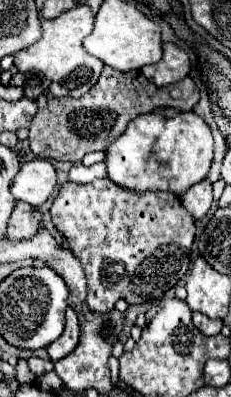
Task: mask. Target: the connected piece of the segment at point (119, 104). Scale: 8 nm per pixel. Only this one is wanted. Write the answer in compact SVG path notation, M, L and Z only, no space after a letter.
M105 66L97 84L81 98L55 98L49 96L47 106L41 108L29 126L31 152L39 158L53 158L61 162L79 162L87 152L105 150L115 138L119 138L127 124L139 116L157 108L177 108L181 112L193 110L199 102L199 90L187 76L171 86L155 86L139 70L117 72Z

